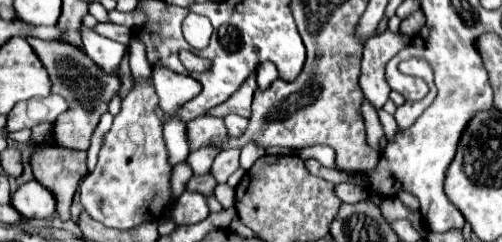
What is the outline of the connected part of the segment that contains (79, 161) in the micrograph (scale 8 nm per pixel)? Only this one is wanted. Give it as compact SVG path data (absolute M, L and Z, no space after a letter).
M40 124L38 128L32 128L32 142L36 146L32 154L32 172L34 172L34 178L54 194L56 214L60 216L60 220L70 220L72 196L78 188L78 182L86 176L86 152L48 146L50 130L52 130L52 124Z

